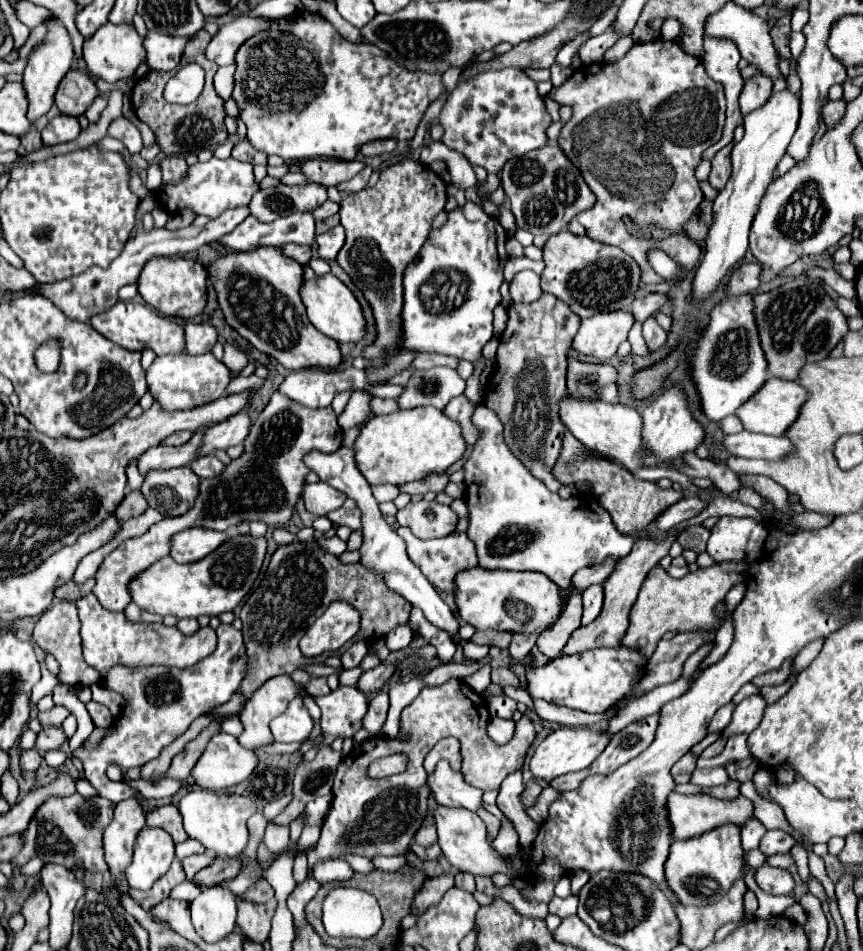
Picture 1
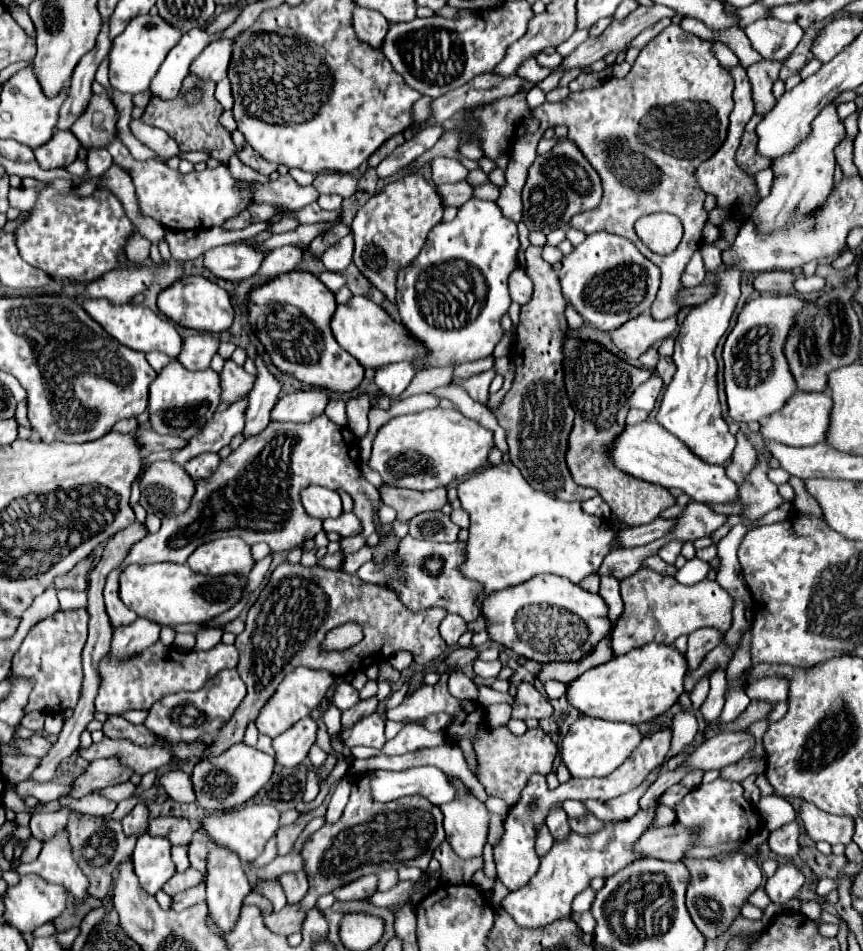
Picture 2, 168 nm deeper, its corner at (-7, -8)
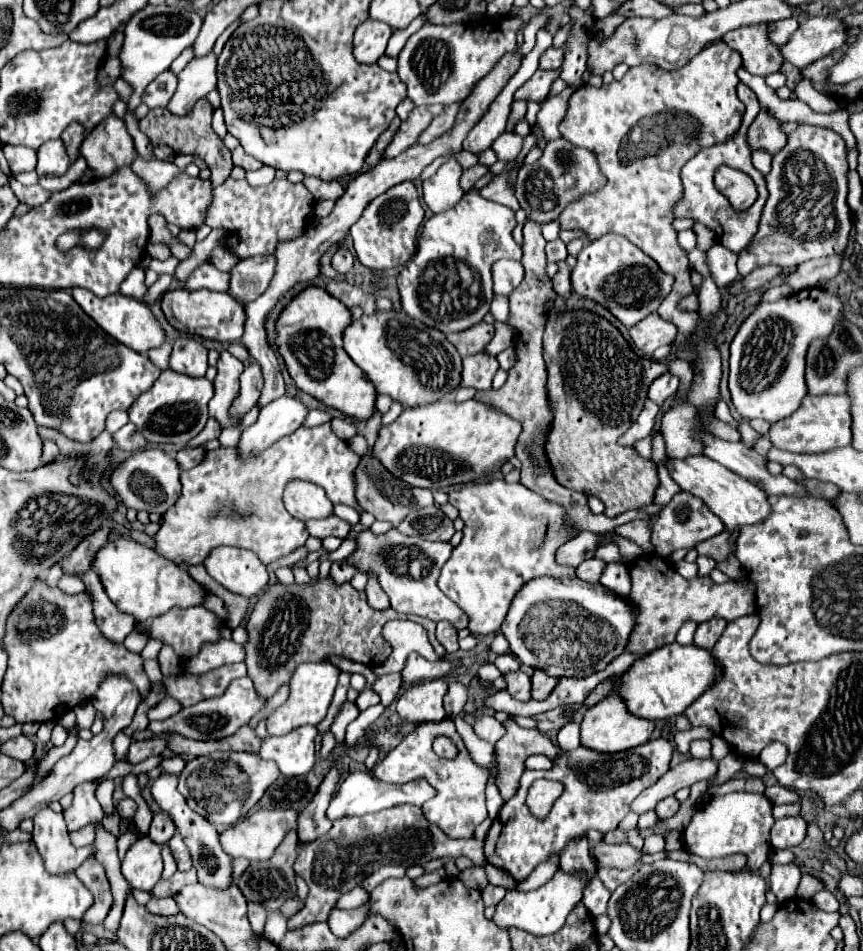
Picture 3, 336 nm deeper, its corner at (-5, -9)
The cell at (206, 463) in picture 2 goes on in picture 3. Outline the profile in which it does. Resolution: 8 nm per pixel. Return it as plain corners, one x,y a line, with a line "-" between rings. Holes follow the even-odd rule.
183,447
175,455
181,469
193,469
195,465
199,465
203,461
203,457
205,457
203,447

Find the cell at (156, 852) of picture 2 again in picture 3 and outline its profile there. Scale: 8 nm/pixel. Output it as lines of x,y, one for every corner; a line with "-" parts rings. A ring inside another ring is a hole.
141,837
137,843
133,843
121,865
121,873
127,883
143,891
153,889
153,885
161,879
161,871
161,847
149,837

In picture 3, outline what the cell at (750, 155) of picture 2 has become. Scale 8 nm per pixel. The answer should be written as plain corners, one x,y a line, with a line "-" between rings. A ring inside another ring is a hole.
761,109
747,133
749,147
765,149
771,155
775,155
785,147
785,141
787,141
787,135
781,131
781,123
773,117
773,113
769,113
767,109

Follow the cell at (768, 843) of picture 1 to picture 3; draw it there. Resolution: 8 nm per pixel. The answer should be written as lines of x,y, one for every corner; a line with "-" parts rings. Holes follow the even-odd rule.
785,817
777,819
771,829
771,845
775,849
789,849
803,841
803,831
807,829
807,823
803,817

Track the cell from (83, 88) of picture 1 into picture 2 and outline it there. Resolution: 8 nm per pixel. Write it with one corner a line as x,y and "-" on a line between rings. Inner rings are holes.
93,94
77,124
73,124
71,132
79,138
83,148
107,146
117,134
115,128
117,110
107,94

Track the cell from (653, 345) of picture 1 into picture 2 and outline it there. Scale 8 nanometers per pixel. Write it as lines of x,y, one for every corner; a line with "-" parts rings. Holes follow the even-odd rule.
659,356
659,362
657,362
655,372
663,378
663,384
669,384
671,378
673,378
673,374
675,374
675,364
673,364
673,360

